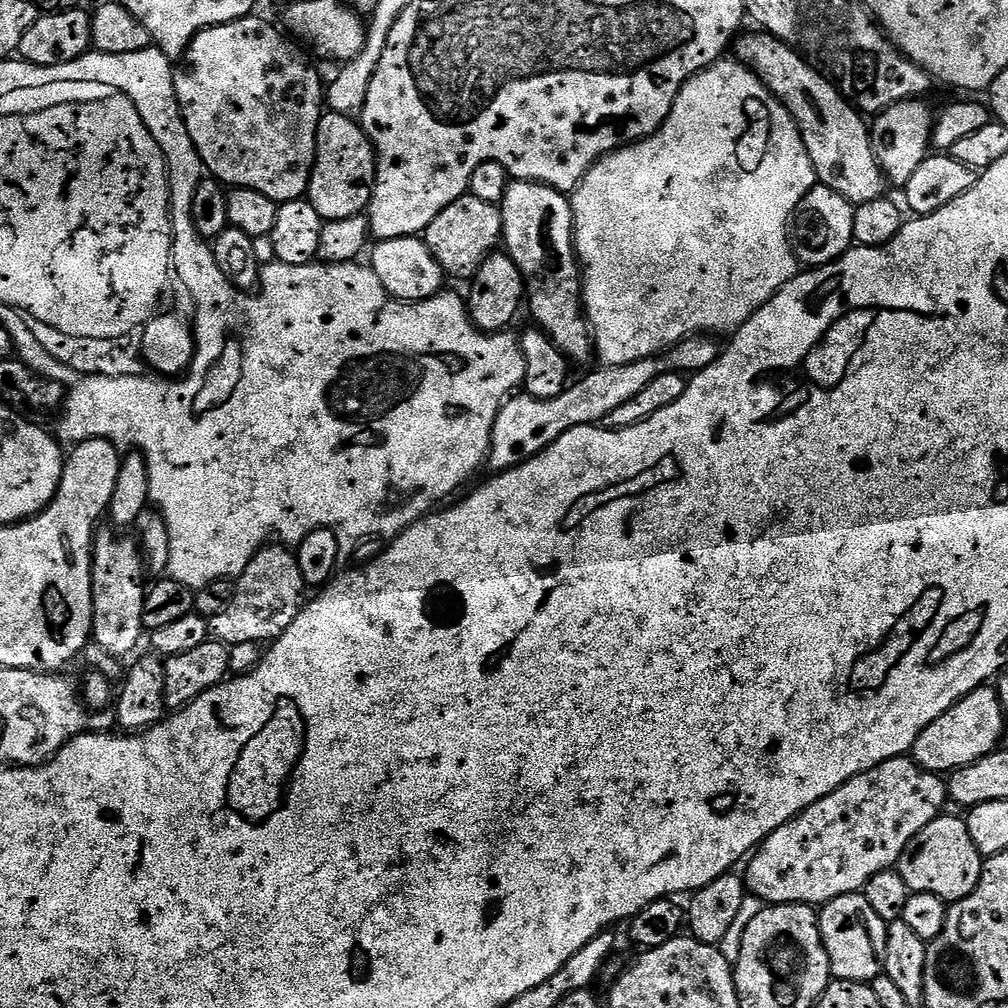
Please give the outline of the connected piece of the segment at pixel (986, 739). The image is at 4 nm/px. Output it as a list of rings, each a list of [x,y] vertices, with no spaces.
[[[985,686],[976,688],[970,694],[966,694],[946,714],[934,718],[922,734],[914,742],[910,753],[913,760],[926,770],[941,774],[951,774],[958,768],[965,768],[978,758],[986,758],[986,754],[995,752],[1001,747],[1004,736],[1004,724],[1006,718],[1002,714],[1000,700],[996,696],[995,687]]]

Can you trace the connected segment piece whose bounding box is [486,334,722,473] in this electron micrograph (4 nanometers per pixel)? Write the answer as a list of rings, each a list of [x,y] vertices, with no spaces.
[[[704,334],[687,336],[677,344],[660,353],[659,356],[642,358],[638,362],[626,362],[622,366],[596,366],[593,372],[582,377],[580,381],[569,383],[558,398],[539,400],[527,394],[516,394],[504,401],[494,418],[492,441],[488,447],[487,467],[492,467],[493,473],[505,472],[516,468],[522,462],[545,452],[550,445],[566,430],[586,426],[587,424],[599,425],[618,406],[630,402],[644,387],[650,386],[658,374],[678,372],[681,374],[695,374],[706,370],[719,358],[722,351],[721,345],[716,345],[715,339]]]

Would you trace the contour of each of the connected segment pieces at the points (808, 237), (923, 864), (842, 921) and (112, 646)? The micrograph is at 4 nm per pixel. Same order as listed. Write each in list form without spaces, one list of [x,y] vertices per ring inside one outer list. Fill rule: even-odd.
[[[823,186],[811,188],[806,198],[798,202],[790,225],[790,239],[797,261],[809,269],[836,263],[849,248],[853,247],[855,213],[853,204],[834,190]]]
[[[942,814],[930,826],[926,826],[906,846],[900,855],[898,870],[909,893],[925,892],[955,902],[966,898],[978,886],[978,878],[984,869],[985,857],[981,856],[974,838],[970,838],[967,819]]]
[[[860,892],[842,894],[819,909],[822,942],[830,958],[830,970],[837,980],[868,984],[884,971],[888,925],[874,914],[870,902]]]
[[[101,527],[92,542],[91,639],[108,656],[131,657],[137,651],[135,648],[140,639],[146,636],[142,622],[146,569],[139,543],[131,535],[119,536],[119,531],[113,531]]]

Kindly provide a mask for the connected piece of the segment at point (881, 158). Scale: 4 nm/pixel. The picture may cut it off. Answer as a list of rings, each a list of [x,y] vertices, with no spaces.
[[[923,99],[903,100],[875,117],[871,129],[872,149],[889,185],[903,186],[910,182],[914,170],[918,170],[918,166],[922,166],[922,162],[930,155],[934,108],[932,112],[931,106],[924,103],[928,102]]]

